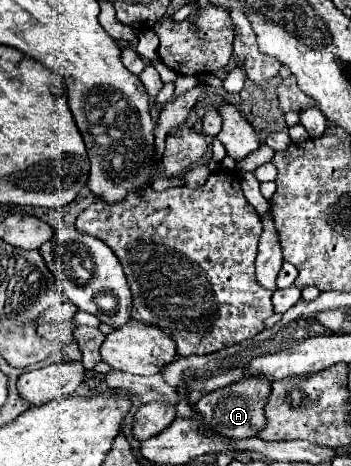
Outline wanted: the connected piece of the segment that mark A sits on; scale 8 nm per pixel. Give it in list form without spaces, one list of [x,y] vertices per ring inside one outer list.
[[[242,378],[242,382],[234,382],[234,386],[224,386],[222,390],[214,390],[214,394],[204,394],[196,402],[196,410],[204,416],[204,422],[220,436],[226,436],[230,440],[242,440],[252,438],[266,426],[264,406],[268,402],[272,390],[272,382],[266,382],[266,378]]]

